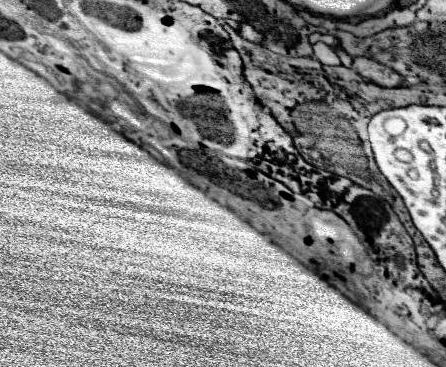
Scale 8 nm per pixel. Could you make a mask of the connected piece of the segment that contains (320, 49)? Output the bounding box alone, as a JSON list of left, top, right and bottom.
[313,42,341,66]

